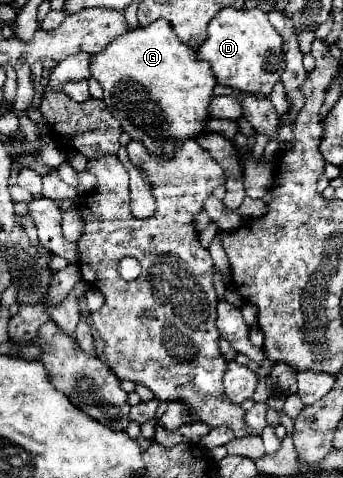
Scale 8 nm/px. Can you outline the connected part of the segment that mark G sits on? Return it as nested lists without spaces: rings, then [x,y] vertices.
[[[163,19],[119,35],[105,51],[93,55],[91,75],[101,83],[103,101],[113,117],[119,119],[123,133],[127,133],[133,141],[141,141],[151,155],[159,155],[161,151],[157,151],[157,147],[163,147],[165,141],[197,139],[211,133],[205,129],[205,123],[211,119],[209,103],[213,101],[213,87],[217,85],[217,79],[211,73],[211,65],[199,61],[195,51],[181,43],[171,31],[171,25]]]

